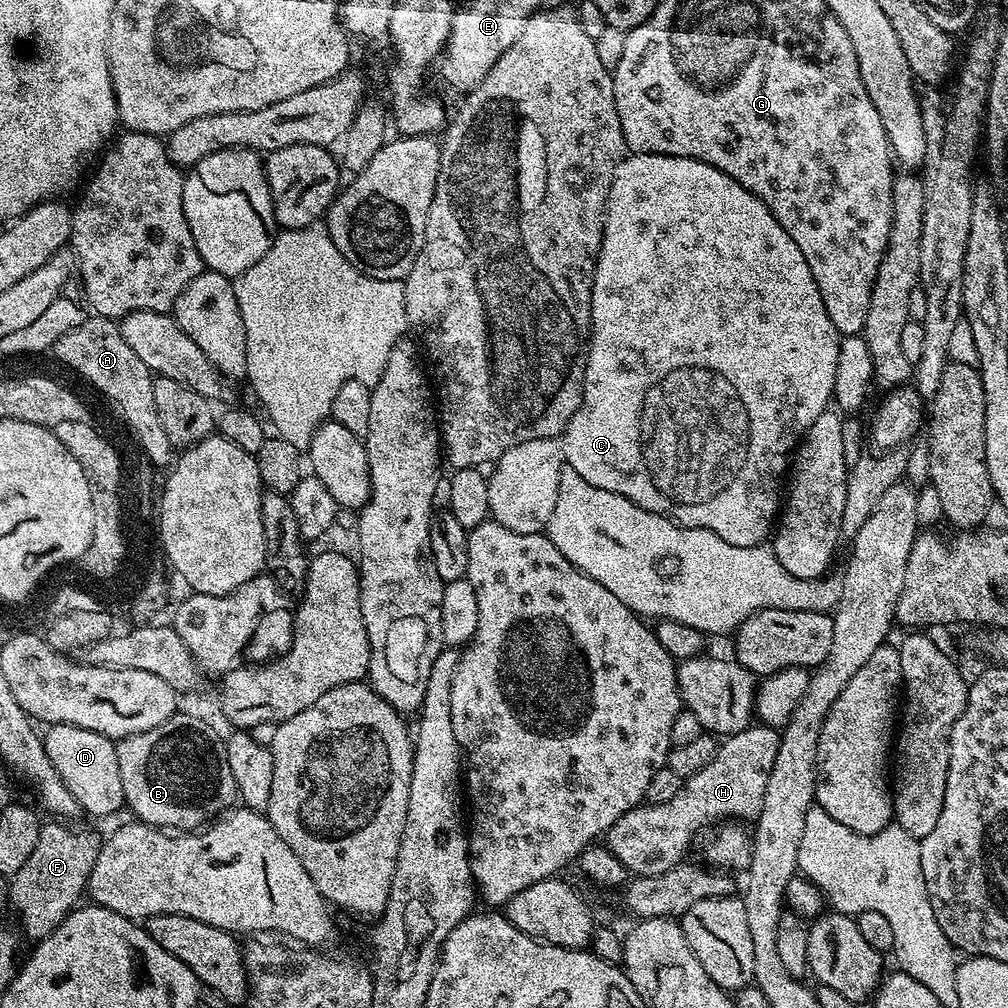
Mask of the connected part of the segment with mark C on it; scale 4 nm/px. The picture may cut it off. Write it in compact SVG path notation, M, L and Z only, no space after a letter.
M653 152L625 155L614 170L608 212L604 215L604 237L592 283L592 337L588 340L584 401L562 433L564 463L582 474L590 486L622 494L642 510L667 516L684 528L705 528L718 534L722 542L730 542L730 546L763 545L773 535L782 508L782 485L790 457L814 418L833 399L841 339L834 322L830 322L830 314L826 314L818 282L814 282L802 250L755 194L701 160Z

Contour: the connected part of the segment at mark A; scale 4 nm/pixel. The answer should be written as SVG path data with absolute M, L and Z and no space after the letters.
M95 314L89 315L87 320L74 326L74 330L70 330L56 339L55 352L57 358L66 367L73 368L82 379L89 380L106 399L113 400L124 411L129 426L136 428L136 440L140 443L139 451L143 455L149 456L153 465L165 464L168 466L173 463L174 449L170 438L166 438L166 430L162 430L162 422L158 418L158 406L154 406L154 386L152 385L154 373L146 366L146 362L142 362L142 358L138 358L138 354L134 354L130 342L126 342L126 338L122 338L122 330L115 319Z

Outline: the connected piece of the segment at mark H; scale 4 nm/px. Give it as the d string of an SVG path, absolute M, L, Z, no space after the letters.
M759 722L753 723L738 734L723 737L719 741L714 758L706 762L706 766L702 766L698 774L687 777L681 783L678 794L670 798L670 802L645 802L639 808L632 808L626 814L622 814L622 818L618 818L614 826L610 826L606 834L606 846L632 876L653 876L678 866L687 857L684 855L687 854L688 847L695 842L699 832L707 833L721 822L755 821L762 810L762 798L766 798L766 782L770 782L770 770L774 766L774 758L778 758L779 745L780 732Z

